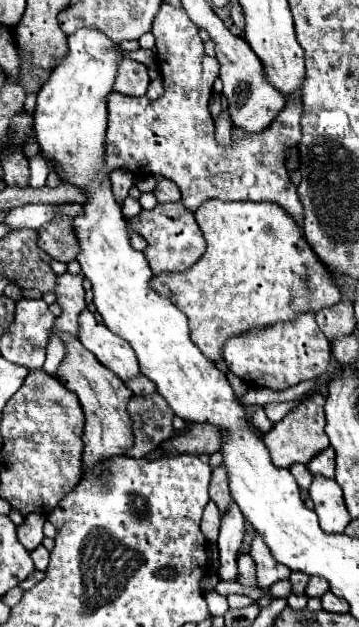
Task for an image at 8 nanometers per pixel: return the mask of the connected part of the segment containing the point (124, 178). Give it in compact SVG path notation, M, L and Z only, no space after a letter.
M117 169L111 173L111 187L113 187L113 195L115 195L115 201L121 205L125 199L127 199L127 193L129 189L135 185L135 177L129 173L129 171L123 171L123 169Z

